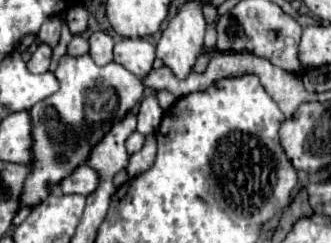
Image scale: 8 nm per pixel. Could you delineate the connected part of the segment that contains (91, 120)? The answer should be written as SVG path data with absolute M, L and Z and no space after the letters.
M62 55L54 73L60 81L60 89L30 109L34 163L24 185L22 205L42 203L64 177L88 159L90 145L96 145L116 121L134 109L144 91L144 85L134 73L118 63L98 67L90 55Z

